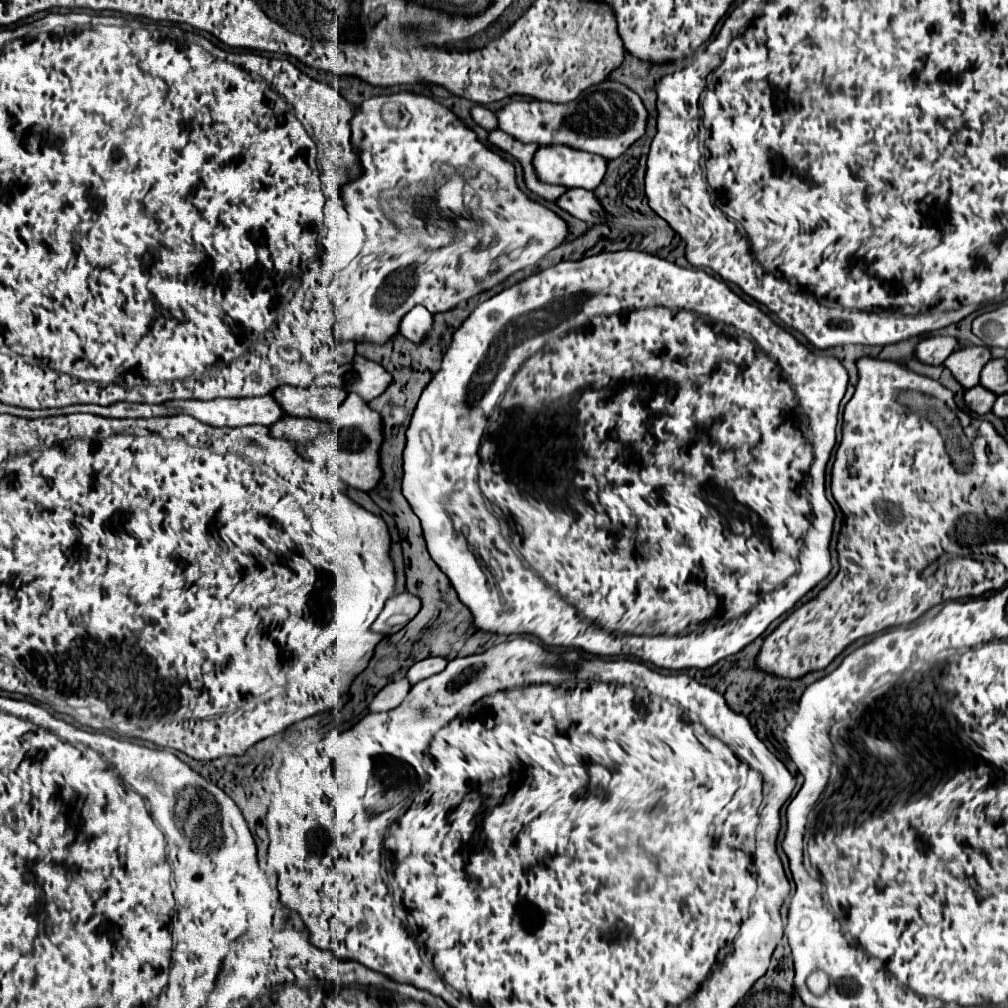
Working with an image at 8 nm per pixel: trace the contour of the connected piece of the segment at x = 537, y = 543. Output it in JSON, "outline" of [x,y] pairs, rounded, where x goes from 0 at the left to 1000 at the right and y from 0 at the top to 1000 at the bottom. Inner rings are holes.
{"outline":[[[615,248],[615,250],[601,250],[601,252],[589,252],[589,254],[585,254],[585,256],[577,256],[577,258],[573,258],[573,260],[556,260],[556,262],[552,262],[552,264],[548,264],[548,266],[542,266],[542,268],[538,268],[538,270],[532,270],[532,272],[528,272],[528,274],[524,274],[524,276],[522,276],[522,278],[518,278],[518,280],[514,280],[514,282],[510,282],[510,284],[506,284],[506,286],[502,286],[502,288],[498,288],[498,290],[496,290],[496,292],[492,292],[492,294],[488,294],[488,296],[484,296],[484,298],[482,298],[482,300],[478,300],[478,302],[476,302],[476,304],[474,304],[474,306],[472,306],[472,308],[470,308],[470,310],[468,310],[468,312],[466,312],[466,313],[464,313],[464,315],[462,315],[462,317],[460,317],[460,321],[458,321],[458,323],[456,323],[456,325],[454,325],[454,327],[452,327],[452,329],[450,329],[450,333],[448,333],[448,341],[446,341],[446,345],[444,345],[444,347],[442,347],[442,351],[440,351],[440,357],[438,357],[438,363],[437,363],[437,367],[435,367],[435,369],[433,369],[433,373],[431,373],[431,375],[429,375],[429,377],[427,377],[427,381],[425,381],[425,383],[423,383],[423,385],[421,385],[421,389],[419,389],[419,393],[417,393],[417,397],[415,397],[415,403],[413,403],[413,407],[411,407],[411,413],[409,413],[409,419],[407,419],[407,423],[405,423],[405,429],[403,429],[403,444],[401,444],[401,474],[399,474],[399,490],[401,490],[401,492],[403,492],[403,496],[405,496],[405,498],[407,498],[407,502],[409,502],[409,504],[411,504],[411,508],[413,508],[413,510],[415,510],[415,514],[417,514],[417,516],[419,516],[419,526],[421,526],[421,536],[423,536],[423,542],[425,542],[425,548],[427,548],[427,552],[429,552],[429,556],[431,556],[431,558],[433,558],[433,560],[435,560],[435,562],[437,562],[437,565],[438,565],[438,567],[440,567],[440,569],[442,569],[442,571],[444,571],[444,573],[446,573],[446,577],[448,577],[448,581],[450,581],[450,585],[452,585],[452,587],[454,587],[454,593],[456,593],[456,595],[458,595],[458,599],[462,599],[462,601],[464,601],[464,603],[466,603],[466,605],[468,605],[468,609],[470,609],[470,619],[472,619],[472,621],[474,621],[474,623],[476,623],[476,625],[482,625],[482,627],[492,627],[492,629],[502,629],[502,631],[504,631],[504,629],[530,629],[530,631],[534,631],[534,633],[536,633],[536,635],[538,635],[538,637],[540,637],[540,639],[544,639],[544,641],[560,641],[560,643],[575,643],[575,645],[579,645],[579,647],[585,647],[585,649],[591,649],[591,651],[631,651],[631,653],[635,653],[635,655],[639,655],[639,657],[647,657],[647,659],[649,659],[649,661],[653,661],[653,663],[663,663],[663,665],[681,665],[681,663],[704,663],[704,661],[708,661],[708,659],[710,659],[710,657],[712,657],[712,655],[716,655],[716,653],[720,653],[720,651],[726,651],[726,649],[730,649],[730,647],[734,647],[734,645],[736,645],[736,643],[738,643],[738,641],[742,641],[742,639],[744,639],[744,637],[748,637],[748,635],[750,635],[750,633],[752,633],[752,631],[756,631],[756,629],[758,629],[758,625],[760,625],[760,623],[762,623],[762,619],[766,619],[766,617],[768,617],[768,615],[772,615],[772,613],[774,613],[774,611],[778,611],[778,609],[782,609],[782,607],[784,607],[784,605],[786,605],[786,603],[788,603],[788,601],[790,601],[790,599],[792,599],[792,597],[794,597],[794,593],[796,593],[796,591],[798,591],[798,589],[802,589],[802,587],[804,587],[804,585],[806,585],[806,583],[808,583],[808,581],[810,581],[810,579],[812,579],[812,577],[815,577],[815,575],[817,575],[817,573],[819,573],[819,571],[821,571],[821,569],[823,569],[823,565],[825,565],[825,552],[823,552],[823,536],[825,536],[825,526],[827,526],[827,514],[829,514],[829,508],[827,508],[827,502],[825,502],[825,500],[823,500],[823,496],[821,496],[821,494],[819,494],[819,490],[817,490],[817,466],[819,466],[819,458],[821,458],[821,456],[823,456],[823,448],[825,448],[825,444],[827,444],[827,440],[829,440],[829,415],[831,415],[831,403],[833,403],[833,397],[835,397],[835,395],[837,395],[837,389],[839,389],[839,383],[841,383],[841,369],[839,369],[839,367],[837,367],[837,363],[835,363],[835,361],[833,361],[833,359],[831,359],[831,357],[829,357],[829,355],[827,355],[827,353],[813,353],[813,351],[810,351],[810,349],[806,349],[806,347],[804,347],[804,345],[800,345],[800,343],[798,343],[798,341],[794,341],[794,339],[792,339],[792,337],[790,337],[790,335],[788,335],[788,333],[786,333],[786,331],[782,331],[782,329],[780,329],[780,327],[779,327],[779,326],[778,326],[778,325],[777,325],[777,324],[776,324],[776,323],[775,323],[775,322],[773,322],[773,321],[770,321],[770,319],[769,319],[769,318],[768,318],[768,317],[769,317],[769,316],[768,316],[768,314],[767,314],[767,313],[765,313],[765,313],[764,313],[764,312],[762,312],[762,311],[761,311],[761,310],[759,310],[759,309],[758,309],[758,308],[757,308],[757,307],[756,307],[756,306],[752,306],[752,304],[748,304],[748,302],[742,302],[742,300],[738,300],[738,298],[736,298],[736,296],[734,296],[734,294],[732,294],[732,292],[728,292],[728,290],[726,290],[726,288],[724,288],[724,286],[722,286],[722,284],[720,284],[720,280],[716,280],[716,278],[712,278],[712,276],[708,276],[708,274],[704,274],[704,272],[700,272],[700,270],[698,270],[698,268],[688,268],[688,266],[687,266],[687,268],[681,268],[681,266],[675,266],[675,264],[671,264],[671,262],[667,262],[667,260],[663,260],[663,258],[659,258],[659,256],[653,256],[653,254],[649,254],[649,252],[643,252],[643,250],[635,250],[635,248]],[[688,310],[690,310],[690,312],[694,312],[694,313],[702,313],[702,315],[706,315],[706,317],[710,317],[710,319],[718,319],[718,321],[724,321],[724,323],[728,323],[728,325],[730,325],[730,327],[734,327],[734,329],[740,329],[740,331],[742,331],[742,333],[738,333],[738,331],[730,331],[730,329],[728,329],[728,327],[726,327],[726,325],[722,325],[722,323],[716,323],[716,321],[706,321],[706,319],[702,319],[702,317],[696,317],[696,315],[694,315],[694,313],[690,313],[690,312],[688,312]],[[784,383],[786,383],[786,385],[788,385],[788,389],[790,389],[790,393],[792,393],[792,397],[794,397],[794,403],[796,403],[796,407],[798,407],[798,411],[800,411],[800,413],[802,413],[802,423],[803,423],[803,427],[804,427],[804,433],[803,433],[803,438],[804,438],[804,438],[802,438],[802,435],[800,435],[800,433],[798,433],[798,427],[796,427],[796,425],[794,425],[794,419],[790,419],[790,395],[788,395],[788,389],[786,389],[786,385],[784,385]],[[504,405],[510,405],[510,413],[508,413],[508,417],[504,417],[504,421],[500,421],[500,425],[490,425],[490,423],[484,423],[484,413],[486,413],[486,409],[488,409],[488,407],[490,407],[490,409],[504,409]],[[595,456],[599,456],[599,458],[603,458],[603,460],[597,460],[597,462],[595,462],[595,460],[591,460],[591,458],[595,458]],[[683,472],[687,472],[687,484],[679,484],[679,476],[683,476]],[[476,488],[478,488],[478,490],[480,490],[480,492],[482,492],[482,494],[490,494],[490,496],[492,496],[492,498],[494,498],[494,500],[496,500],[496,504],[502,504],[502,506],[498,506],[498,508],[500,508],[500,511],[503,511],[503,512],[501,512],[501,515],[499,515],[499,516],[498,516],[498,518],[502,518],[502,519],[506,519],[506,520],[508,520],[508,521],[509,521],[509,536],[508,536],[508,537],[509,537],[509,538],[507,538],[507,539],[509,539],[509,540],[508,540],[508,541],[509,541],[509,543],[510,543],[510,545],[511,545],[511,547],[512,547],[512,548],[513,548],[513,549],[514,549],[514,550],[515,550],[515,552],[514,552],[514,550],[512,550],[512,548],[510,548],[510,546],[508,546],[508,542],[506,542],[506,538],[504,538],[504,536],[502,536],[502,534],[500,534],[500,532],[498,532],[498,528],[496,528],[496,516],[494,516],[494,514],[492,514],[492,512],[488,512],[488,510],[484,510],[484,506],[482,506],[482,498],[480,498],[480,492],[478,492],[478,490],[476,490]],[[508,494],[512,494],[512,496],[518,496],[518,497],[519,497],[519,499],[520,499],[520,504],[518,504],[518,507],[517,507],[517,508],[512,508],[512,514],[510,514],[510,516],[512,516],[512,521],[511,521],[511,527],[510,527],[510,516],[509,516],[509,514],[508,514],[508,513],[506,513],[506,512],[507,512],[507,511],[504,511],[504,510],[506,510],[506,504],[504,504],[504,502],[502,502],[502,496],[508,496]],[[536,510],[538,510],[538,518],[532,518],[532,512],[536,512]],[[734,520],[738,520],[738,524],[746,524],[746,528],[742,528],[742,532],[738,532],[738,528],[734,528]],[[484,526],[488,526],[488,534],[486,534],[486,536],[482,536],[482,534],[484,534],[484,530],[482,530],[482,528],[484,528]],[[710,544],[714,544],[714,552],[718,552],[718,556],[714,556],[714,560],[718,560],[718,571],[722,571],[722,575],[726,575],[726,579],[732,579],[732,581],[728,581],[728,583],[706,583],[706,571],[710,571]],[[516,558],[518,558],[518,560],[519,560],[519,561],[520,561],[520,563],[522,563],[522,563],[518,563],[518,565],[514,565],[514,569],[504,569],[504,563],[506,563],[506,567],[508,567],[508,565],[512,565],[512,563],[514,563],[514,562],[516,562]]]}

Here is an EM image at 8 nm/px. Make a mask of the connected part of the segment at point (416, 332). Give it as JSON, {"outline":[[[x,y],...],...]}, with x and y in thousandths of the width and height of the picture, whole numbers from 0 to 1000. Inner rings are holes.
{"outline":[[[421,304],[409,306],[397,319],[397,331],[409,339],[417,339],[429,323],[429,312]]]}

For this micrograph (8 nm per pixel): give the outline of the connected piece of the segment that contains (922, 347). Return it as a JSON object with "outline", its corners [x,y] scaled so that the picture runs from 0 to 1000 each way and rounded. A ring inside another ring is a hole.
{"outline":[[[944,333],[917,335],[909,343],[909,355],[917,361],[931,363],[946,349],[946,345],[948,345],[948,335],[944,335]]]}

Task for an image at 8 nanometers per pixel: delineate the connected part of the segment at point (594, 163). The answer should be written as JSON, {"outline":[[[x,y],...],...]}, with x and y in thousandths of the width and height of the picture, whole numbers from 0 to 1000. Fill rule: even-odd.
{"outline":[[[538,145],[530,153],[530,169],[536,181],[560,187],[589,188],[601,171],[601,159],[563,145]]]}

